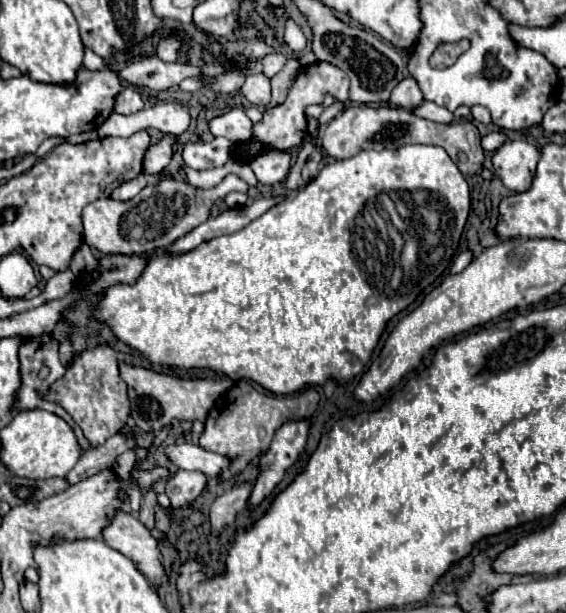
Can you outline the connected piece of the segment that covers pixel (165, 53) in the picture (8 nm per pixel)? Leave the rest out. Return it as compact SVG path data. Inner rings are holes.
M173 33L167 39L163 37L159 41L159 59L175 61L177 59L177 49L179 49L179 41L177 41L177 37Z

